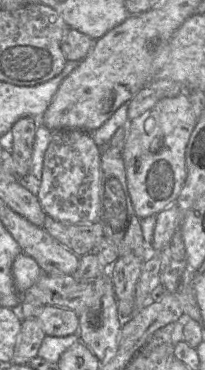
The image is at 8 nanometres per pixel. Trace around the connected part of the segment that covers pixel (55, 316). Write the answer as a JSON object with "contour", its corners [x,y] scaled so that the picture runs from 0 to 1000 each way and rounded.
{"contour":[[[215,827],[176,854],[229,908],[312,911],[380,900],[380,849],[288,827]]]}

